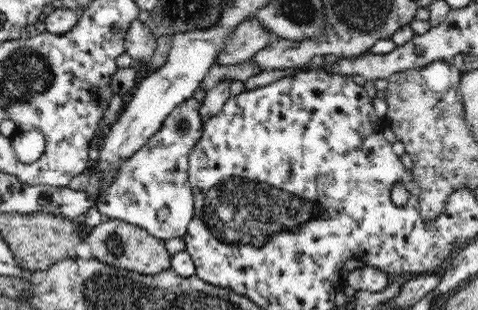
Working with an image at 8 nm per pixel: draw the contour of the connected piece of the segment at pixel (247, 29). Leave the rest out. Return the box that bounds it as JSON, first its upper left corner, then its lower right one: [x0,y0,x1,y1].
[215,17,274,65]

